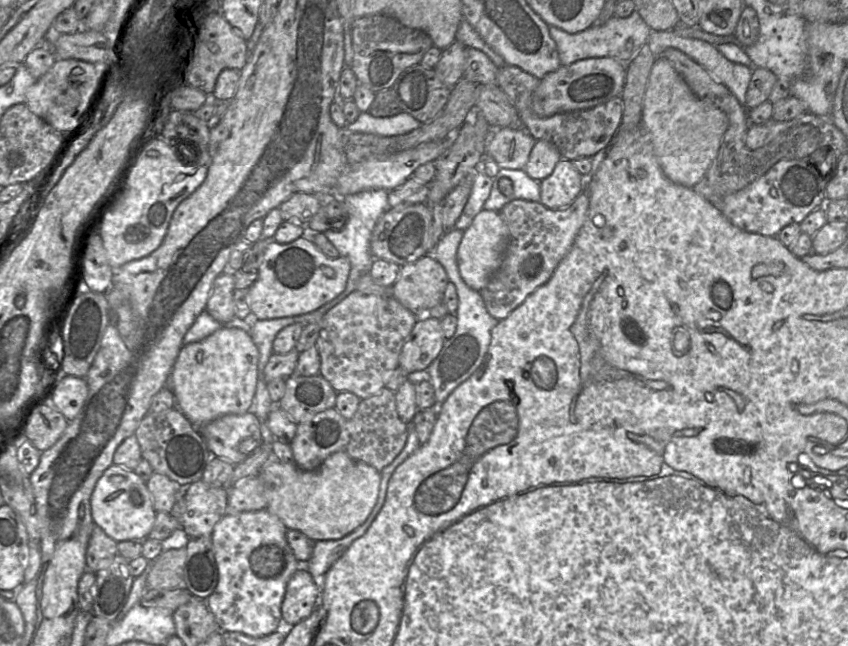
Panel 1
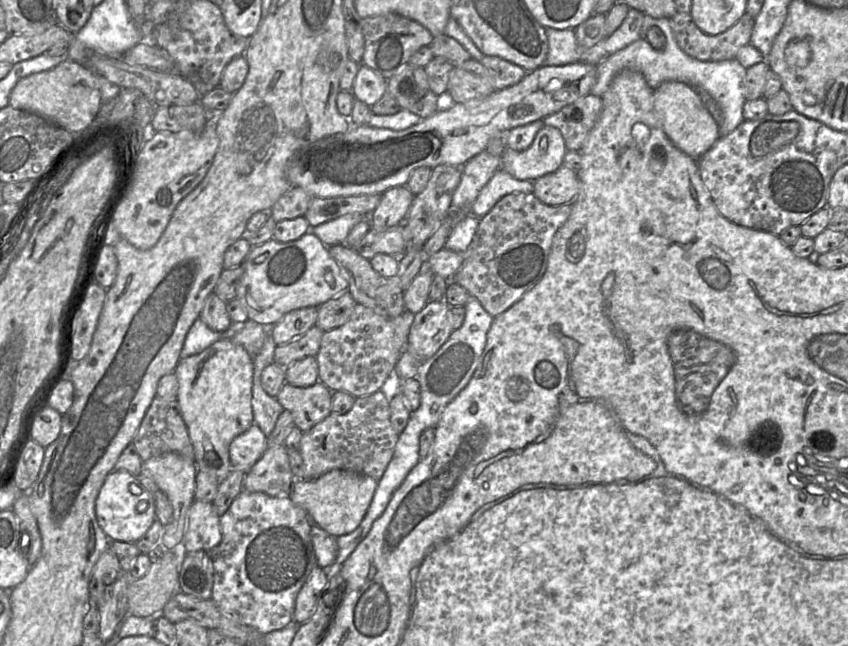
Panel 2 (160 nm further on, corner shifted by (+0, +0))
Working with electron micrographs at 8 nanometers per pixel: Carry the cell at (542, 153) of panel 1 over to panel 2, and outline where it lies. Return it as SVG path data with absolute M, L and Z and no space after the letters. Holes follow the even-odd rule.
M544 125L526 150L514 151L505 145L499 169L519 180L535 181L559 169L566 152L561 132Z

